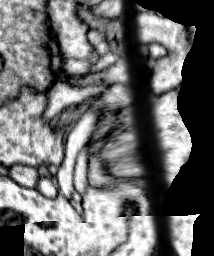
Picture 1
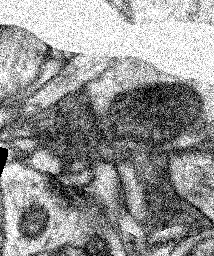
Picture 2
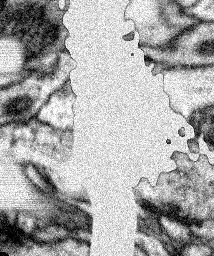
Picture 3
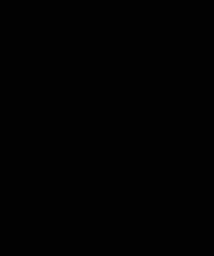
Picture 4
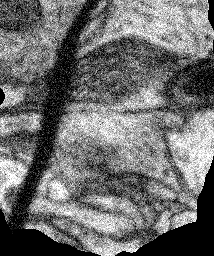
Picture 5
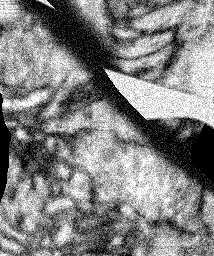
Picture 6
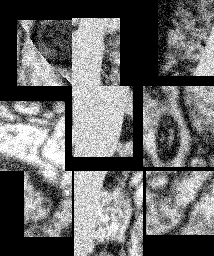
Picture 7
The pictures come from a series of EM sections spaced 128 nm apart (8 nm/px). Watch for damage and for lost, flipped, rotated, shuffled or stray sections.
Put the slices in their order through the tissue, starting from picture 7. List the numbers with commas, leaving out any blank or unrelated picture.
7, 1, 2, 5, 6, 3

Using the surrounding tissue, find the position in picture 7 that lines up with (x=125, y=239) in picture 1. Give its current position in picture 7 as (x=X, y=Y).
(x=47, y=170)

